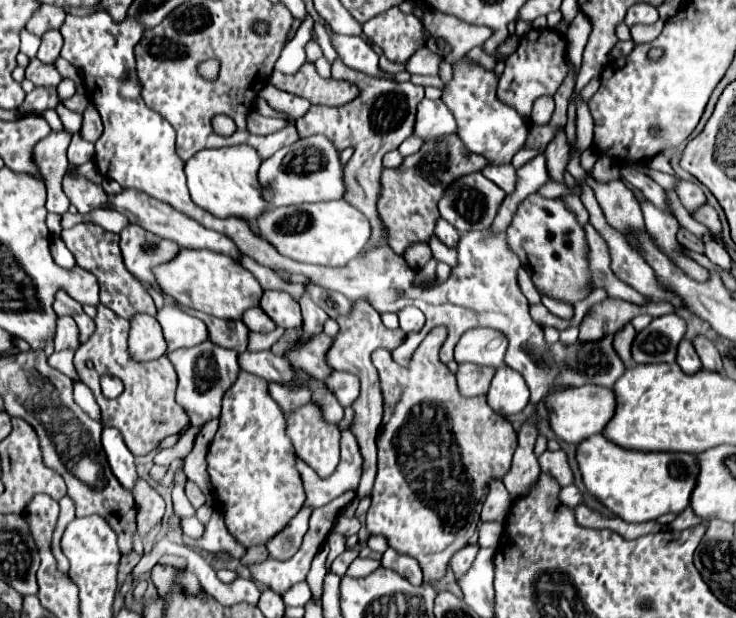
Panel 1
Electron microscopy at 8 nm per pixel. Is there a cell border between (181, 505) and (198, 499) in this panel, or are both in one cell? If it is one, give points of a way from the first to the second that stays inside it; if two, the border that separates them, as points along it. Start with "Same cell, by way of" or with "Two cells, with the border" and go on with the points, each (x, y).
Two cells, with the border (188, 480), (185, 483), (185, 495), (187, 495), (187, 499), (189, 499), (191, 505), (193, 505), (193, 507), (197, 510)

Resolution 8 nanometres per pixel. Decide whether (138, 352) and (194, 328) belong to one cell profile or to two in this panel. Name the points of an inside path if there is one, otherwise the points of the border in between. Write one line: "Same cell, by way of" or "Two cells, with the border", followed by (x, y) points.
Two cells, with the border (156, 316), (159, 325), (161, 325), (162, 327), (162, 332), (165, 341), (167, 342), (168, 352)

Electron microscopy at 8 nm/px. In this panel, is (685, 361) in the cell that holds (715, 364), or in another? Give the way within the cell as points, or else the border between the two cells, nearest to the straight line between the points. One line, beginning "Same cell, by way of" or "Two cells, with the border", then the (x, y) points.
Two cells, with the border (692, 342), (692, 344), (695, 346), (695, 349), (697, 350), (697, 353), (699, 354), (701, 363), (703, 364), (703, 368)

